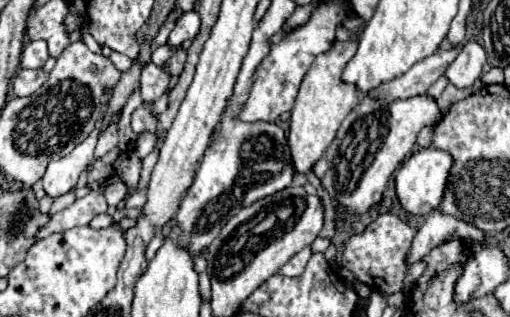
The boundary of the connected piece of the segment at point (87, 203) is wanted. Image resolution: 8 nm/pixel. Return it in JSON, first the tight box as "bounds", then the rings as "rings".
{"bounds":[38,192,108,238],"rings":[[[88,192],[84,198],[76,200],[72,206],[54,214],[50,218],[50,222],[44,228],[40,228],[38,238],[50,236],[52,232],[64,232],[64,230],[70,230],[74,226],[88,226],[88,222],[94,216],[104,214],[106,208],[108,208],[108,204],[106,204],[102,192]]]}

